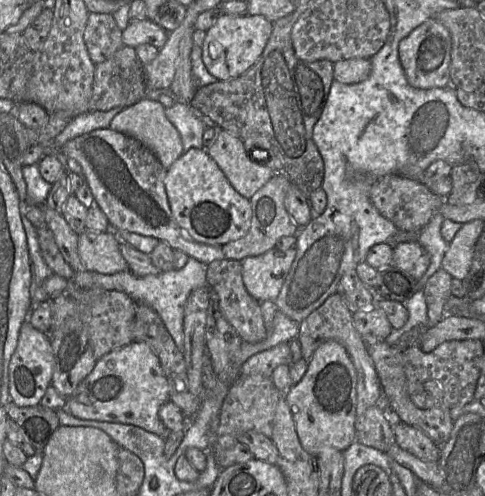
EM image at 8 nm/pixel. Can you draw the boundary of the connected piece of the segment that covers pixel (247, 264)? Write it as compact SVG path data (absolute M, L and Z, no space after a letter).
M274 247L263 254L249 256L241 260L242 279L248 293L258 302L274 301L296 257L296 252L296 247L284 251Z

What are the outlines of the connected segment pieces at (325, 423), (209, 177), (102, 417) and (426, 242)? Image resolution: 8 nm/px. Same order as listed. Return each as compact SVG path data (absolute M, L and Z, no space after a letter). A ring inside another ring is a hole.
M326 340L307 362L304 376L285 394L301 445L315 457L325 448L343 452L357 441L356 371L352 360L339 342Z
M203 148L184 152L167 170L164 185L177 224L193 240L223 245L243 237L251 224L251 204L240 195Z
M132 341L97 360L91 373L80 382L73 394L67 399L65 409L80 419L131 424L166 439L170 431L162 423L159 410L168 400L169 385L158 357L146 343Z
M437 212L429 223L423 227L416 238L416 241L430 256L430 264L425 274L416 280L417 287L423 291L424 285L432 274L441 268L441 262L448 248L448 243L441 235L441 225L444 218Z

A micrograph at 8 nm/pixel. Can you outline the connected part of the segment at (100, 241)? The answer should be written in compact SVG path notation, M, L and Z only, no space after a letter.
M113 230L78 234L78 253L86 271L115 274L129 270Z

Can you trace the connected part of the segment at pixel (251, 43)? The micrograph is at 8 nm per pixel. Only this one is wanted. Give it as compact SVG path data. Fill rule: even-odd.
M221 14L216 23L206 31L202 44L202 60L205 67L218 80L231 80L248 70L261 55L272 32L272 22L261 15Z

